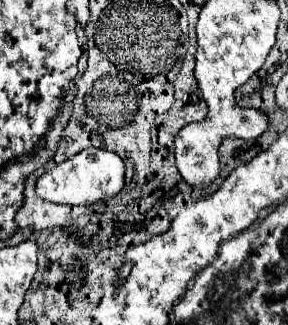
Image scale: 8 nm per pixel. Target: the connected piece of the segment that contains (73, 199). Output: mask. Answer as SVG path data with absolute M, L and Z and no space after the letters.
M86 148L66 162L44 172L36 180L36 194L54 204L88 206L98 200L106 200L124 188L124 162L118 154L104 148Z

